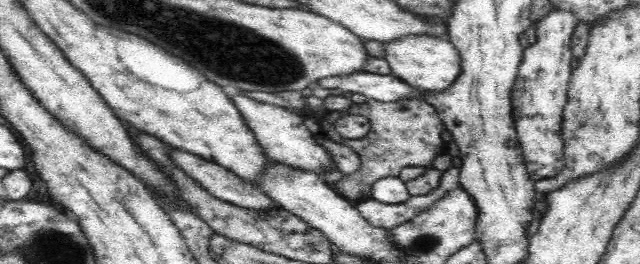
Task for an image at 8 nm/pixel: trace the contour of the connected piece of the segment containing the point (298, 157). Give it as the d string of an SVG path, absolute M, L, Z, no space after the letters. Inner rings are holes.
M241 94L234 95L231 100L243 117L249 131L255 135L259 147L271 161L292 166L293 169L306 170L307 173L319 175L323 180L329 170L338 169L328 150L316 142L316 135L306 128L304 119L292 109L258 102Z

